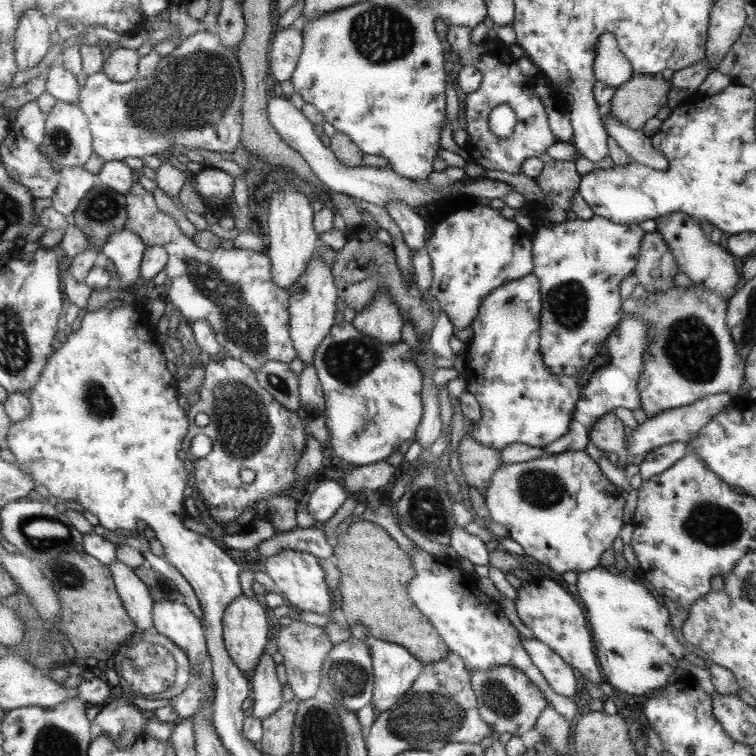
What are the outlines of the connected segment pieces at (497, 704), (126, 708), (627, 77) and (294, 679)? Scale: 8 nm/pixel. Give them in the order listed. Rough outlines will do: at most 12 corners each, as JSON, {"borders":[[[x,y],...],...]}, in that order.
{"borders":[[[514,666],[472,673],[482,720],[532,730],[549,699]],[[126,697],[95,720],[118,747],[142,734],[146,713]],[[612,33],[601,35],[593,65],[596,80],[620,87],[633,66]],[[320,626],[282,627],[274,642],[302,700],[320,688],[334,647]]]}

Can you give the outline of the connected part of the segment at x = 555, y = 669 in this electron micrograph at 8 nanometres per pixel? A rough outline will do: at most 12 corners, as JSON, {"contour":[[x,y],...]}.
{"contour":[[522,636],[522,644],[551,690],[574,698],[572,667],[546,643]]}

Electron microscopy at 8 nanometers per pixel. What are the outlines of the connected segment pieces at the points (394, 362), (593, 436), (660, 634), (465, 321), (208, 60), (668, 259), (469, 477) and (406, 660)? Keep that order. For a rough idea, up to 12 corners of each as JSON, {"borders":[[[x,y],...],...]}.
{"borders":[[[334,324],[313,362],[327,446],[388,459],[422,418],[409,345]],[[606,412],[589,433],[600,450],[618,454],[626,473],[624,424]],[[606,567],[578,573],[620,697],[668,686],[686,653],[669,611]],[[486,202],[435,219],[427,294],[454,332],[533,274],[532,235]],[[201,30],[79,108],[105,161],[236,151],[240,61]],[[646,234],[634,276],[648,294],[674,288],[677,259]],[[465,429],[458,446],[464,480],[486,496],[500,451]],[[368,636],[379,714],[425,670],[404,645]]]}

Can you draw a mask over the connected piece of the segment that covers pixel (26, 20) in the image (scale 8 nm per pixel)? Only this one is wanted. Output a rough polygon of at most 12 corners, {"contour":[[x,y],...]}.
{"contour":[[30,8],[17,32],[18,68],[30,69],[51,49],[51,22]]}

